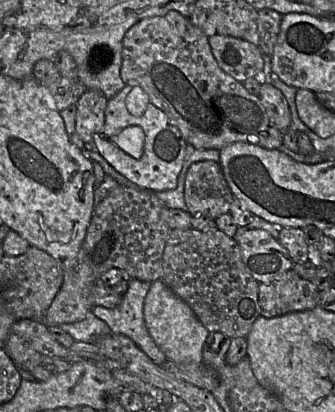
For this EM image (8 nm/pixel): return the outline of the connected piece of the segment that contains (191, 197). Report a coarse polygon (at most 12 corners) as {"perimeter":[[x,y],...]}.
{"perimeter":[[219,163],[190,165],[184,200],[192,215],[216,219],[234,196]]}

